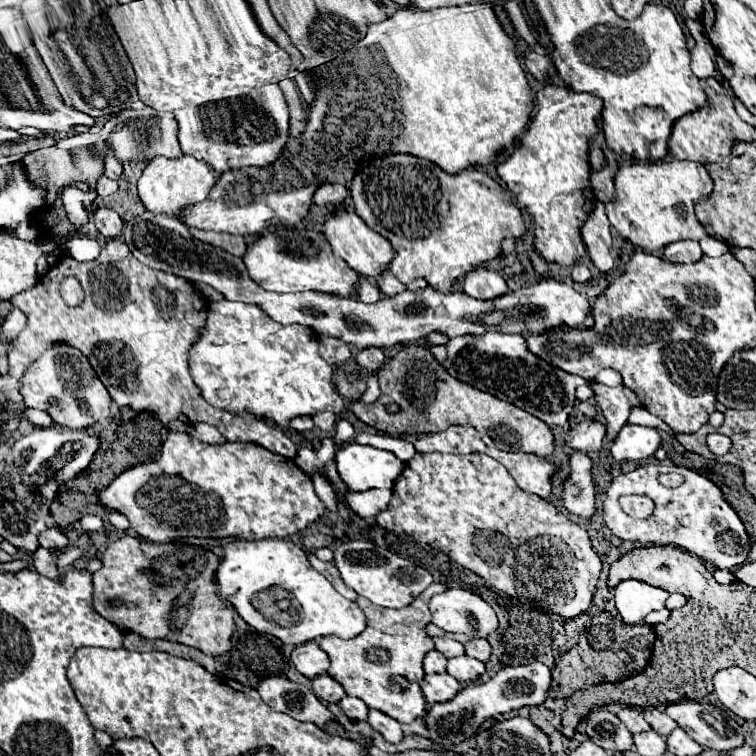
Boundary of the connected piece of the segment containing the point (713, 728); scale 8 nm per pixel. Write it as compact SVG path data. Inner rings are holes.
M698 701L670 703L666 713L700 745L716 751L732 751L744 743L742 727L728 711Z

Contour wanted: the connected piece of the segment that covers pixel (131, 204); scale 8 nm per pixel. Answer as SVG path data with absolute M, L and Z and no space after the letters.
M124 163L124 173L120 177L120 189L108 199L104 201L106 207L114 209L116 213L120 213L120 217L124 221L128 221L130 217L134 215L142 215L146 209L138 197L138 191L136 191L136 183L140 179L144 171L144 163Z

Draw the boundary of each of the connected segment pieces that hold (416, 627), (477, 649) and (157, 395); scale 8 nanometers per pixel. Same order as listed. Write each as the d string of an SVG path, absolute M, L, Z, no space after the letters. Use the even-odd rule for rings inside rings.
M308 553L308 561L318 573L322 573L334 585L334 589L340 595L344 595L346 599L354 599L368 619L368 627L350 641L342 641L338 637L318 639L318 645L330 657L328 675L334 677L344 687L346 695L362 699L370 709L378 709L400 723L412 723L414 719L422 717L426 713L426 697L420 691L420 681L424 677L422 659L430 649L434 649L432 639L424 631L424 625L430 623L428 603L432 595L442 593L446 587L442 583L432 583L408 607L384 609L374 607L366 597L360 597L356 591L348 589L342 583L338 567L332 561L324 563L312 553Z
M470 639L466 643L466 655L468 657L474 657L474 659L486 663L490 653L492 653L492 647L490 647L490 643L486 639Z
M110 239L102 247L98 259L94 259L90 263L80 263L68 255L62 257L46 275L42 275L42 279L34 285L34 289L14 297L12 305L16 305L18 309L22 309L28 315L28 325L18 335L18 339L14 341L14 345L8 351L8 375L20 379L24 375L24 371L48 347L52 347L52 343L66 343L70 347L80 349L88 357L98 379L104 383L110 397L120 407L126 405L126 407L132 407L134 411L150 411L164 425L174 419L184 419L188 423L204 421L208 425L218 427L228 441L256 443L256 445L262 445L264 449L278 453L282 457L288 457L288 459L292 459L296 455L296 445L286 437L285 433L282 433L280 427L272 425L270 421L256 417L252 413L242 413L242 415L228 413L224 409L218 409L218 407L212 407L210 403L206 403L206 399L202 397L198 385L194 383L190 367L188 367L188 351L196 343L196 339L200 337L200 329L206 325L206 301L198 295L198 291L186 279L176 277L172 273L154 271L154 269L142 265L138 259L134 259L134 255L130 253L130 249L126 247L124 241ZM68 275L74 275L82 283L84 289L86 287L104 287L104 289L86 289L86 299L78 307L68 307L62 301L60 291L58 291L60 281Z

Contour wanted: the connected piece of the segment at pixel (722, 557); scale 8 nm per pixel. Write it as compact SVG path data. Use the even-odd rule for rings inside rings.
M648 463L640 465L638 469L618 475L612 485L606 489L604 499L604 521L608 529L622 541L634 543L636 547L650 547L650 545L674 545L680 549L686 549L688 553L700 557L702 561L714 565L716 569L736 569L746 563L750 553L750 537L746 535L744 523L736 515L736 511L726 503L722 497L722 491L700 473L676 467L676 465L660 465L660 463ZM660 473L682 473L686 479L676 489L666 489L662 483L658 483ZM638 493L646 495L656 503L656 511L648 519L632 519L628 517L620 505L618 497Z

